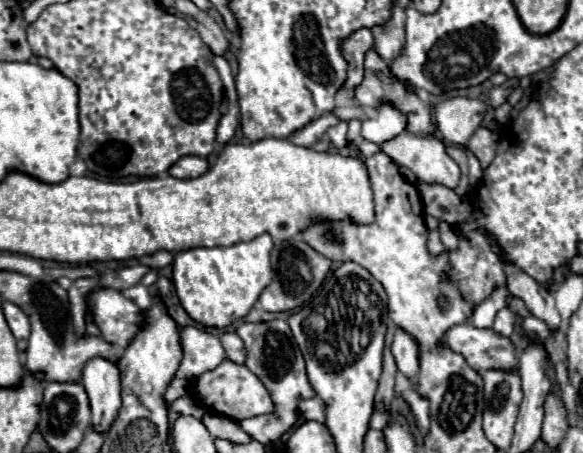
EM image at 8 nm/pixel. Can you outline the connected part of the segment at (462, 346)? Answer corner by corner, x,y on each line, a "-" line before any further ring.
472,324
452,326
440,340
440,346
446,346
466,358
474,370
514,370
516,352
508,338
498,336
494,330
478,330

